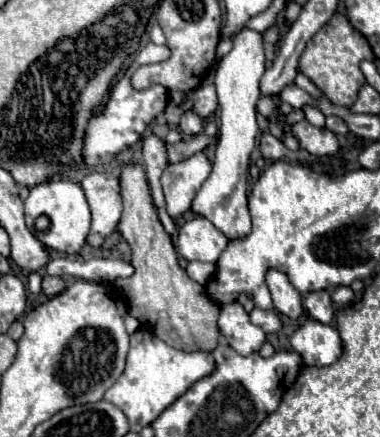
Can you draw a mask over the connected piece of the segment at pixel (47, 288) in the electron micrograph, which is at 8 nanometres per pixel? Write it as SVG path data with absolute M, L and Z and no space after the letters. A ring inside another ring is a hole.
M51 275L45 277L45 281L43 281L43 291L45 291L45 295L53 297L53 295L61 293L63 289L65 289L65 285L63 285L63 281L61 281L59 277L51 277Z

